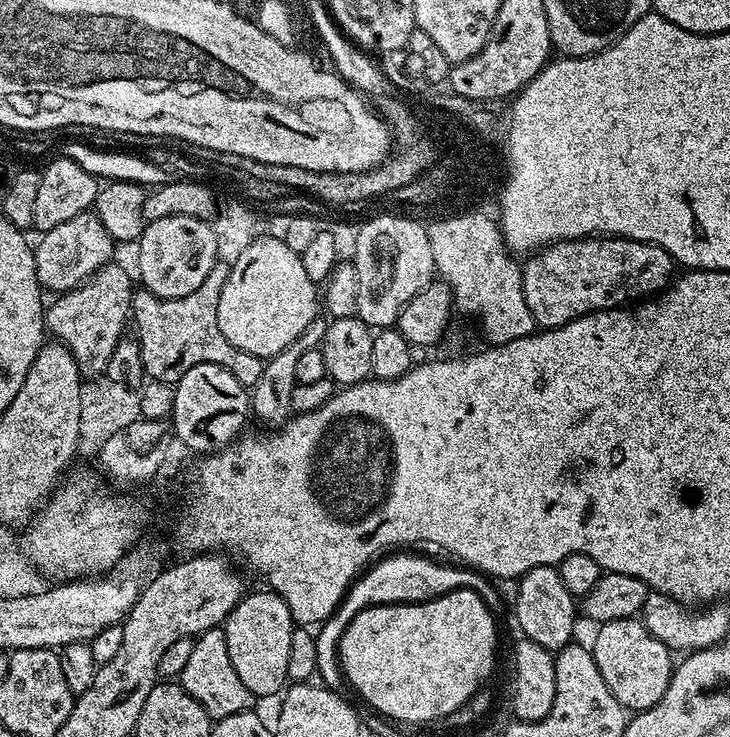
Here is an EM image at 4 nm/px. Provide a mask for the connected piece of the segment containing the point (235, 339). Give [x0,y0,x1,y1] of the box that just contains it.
[218,235,318,358]

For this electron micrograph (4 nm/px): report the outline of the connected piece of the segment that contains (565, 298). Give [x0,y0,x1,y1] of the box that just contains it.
[523,236,673,329]

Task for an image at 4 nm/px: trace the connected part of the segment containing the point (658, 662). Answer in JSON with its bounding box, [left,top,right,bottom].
[590,618,674,714]

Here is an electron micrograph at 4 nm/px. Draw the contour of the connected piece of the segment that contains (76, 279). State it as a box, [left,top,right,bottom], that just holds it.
[34,210,114,294]

